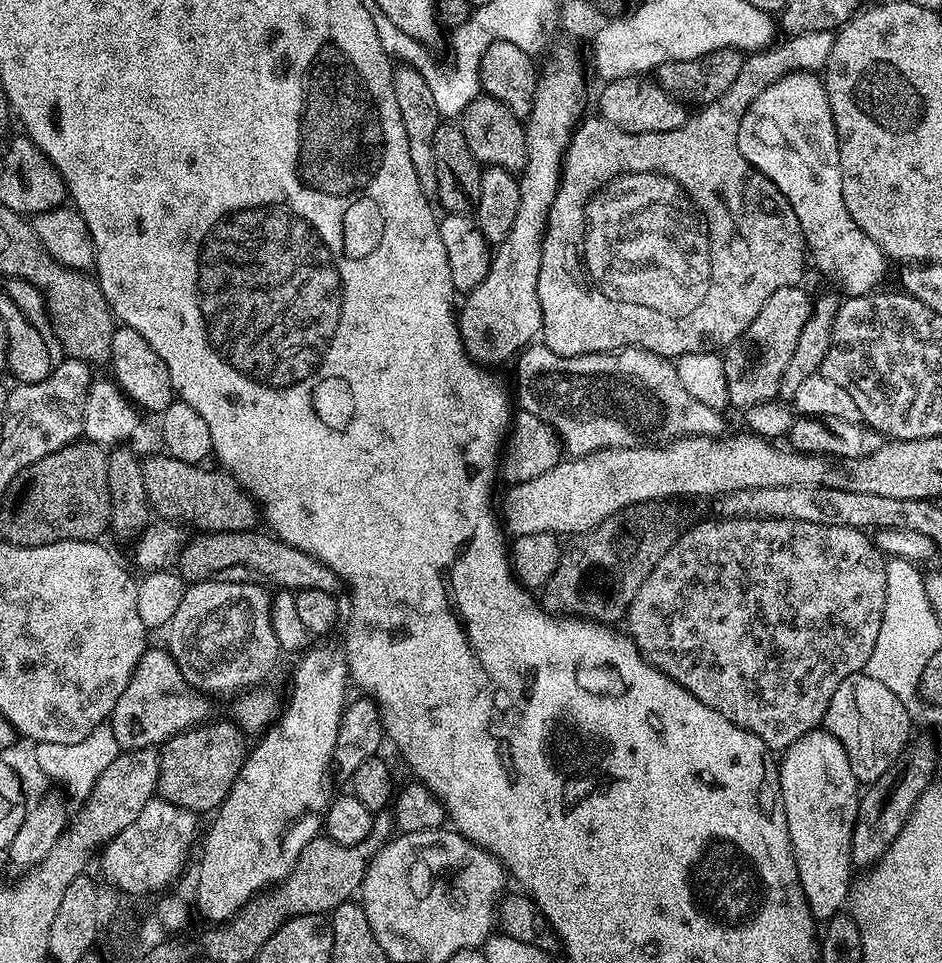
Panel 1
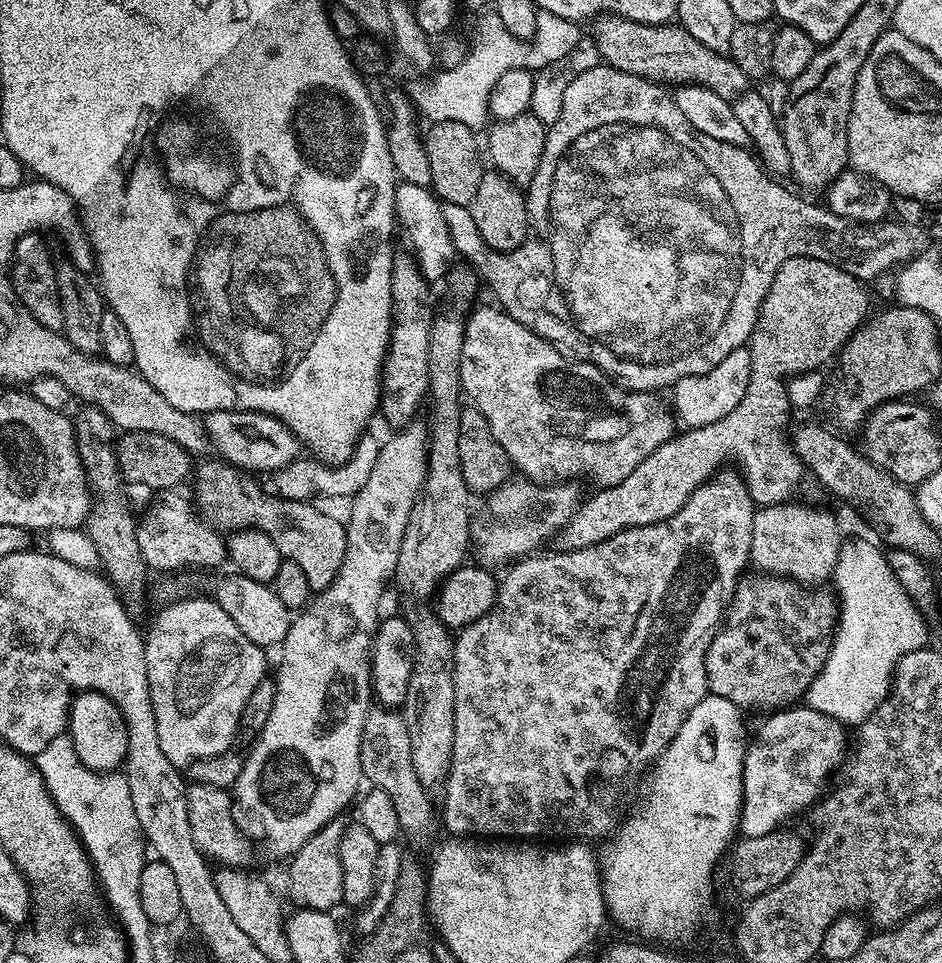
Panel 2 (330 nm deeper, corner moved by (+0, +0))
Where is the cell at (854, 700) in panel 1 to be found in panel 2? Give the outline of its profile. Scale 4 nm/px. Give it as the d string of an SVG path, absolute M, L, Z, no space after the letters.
M789 706L769 716L756 737L751 737L744 754L744 805L739 826L744 836L775 832L783 820L798 815L803 808L811 809L825 795L832 771L843 765L850 748L845 725L816 709Z

